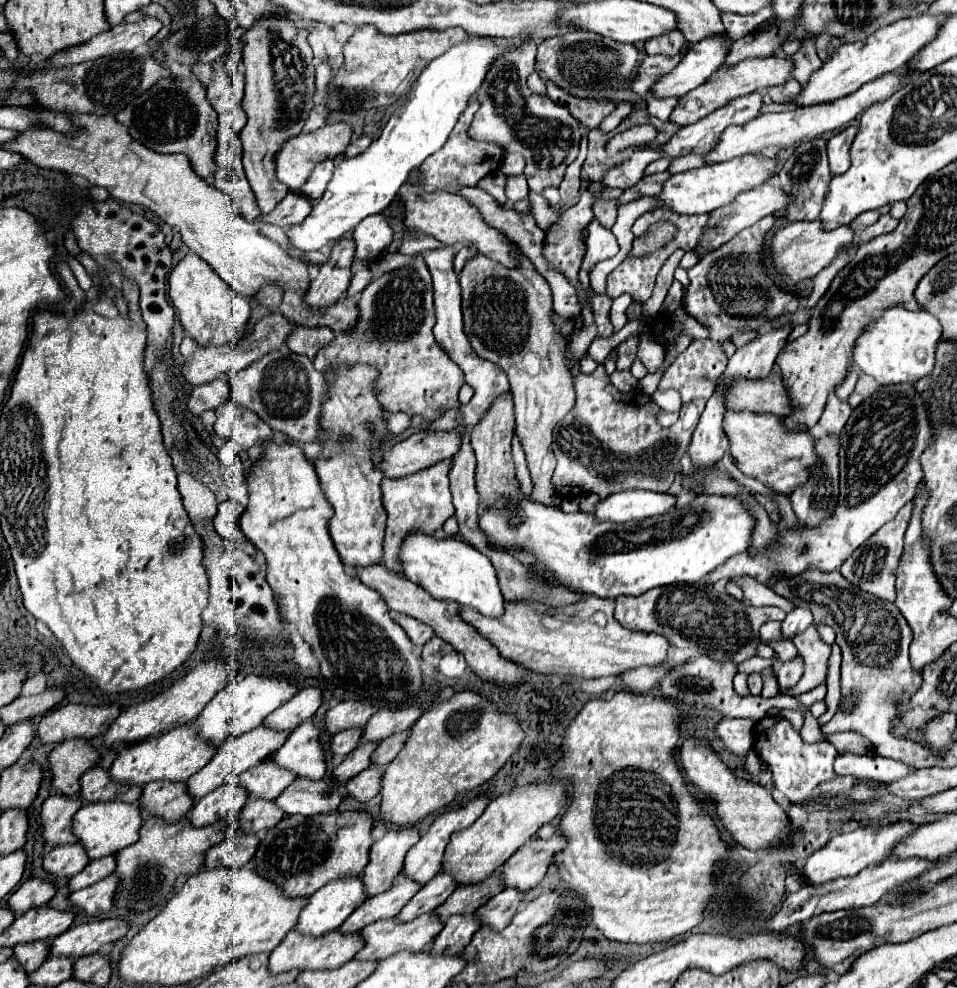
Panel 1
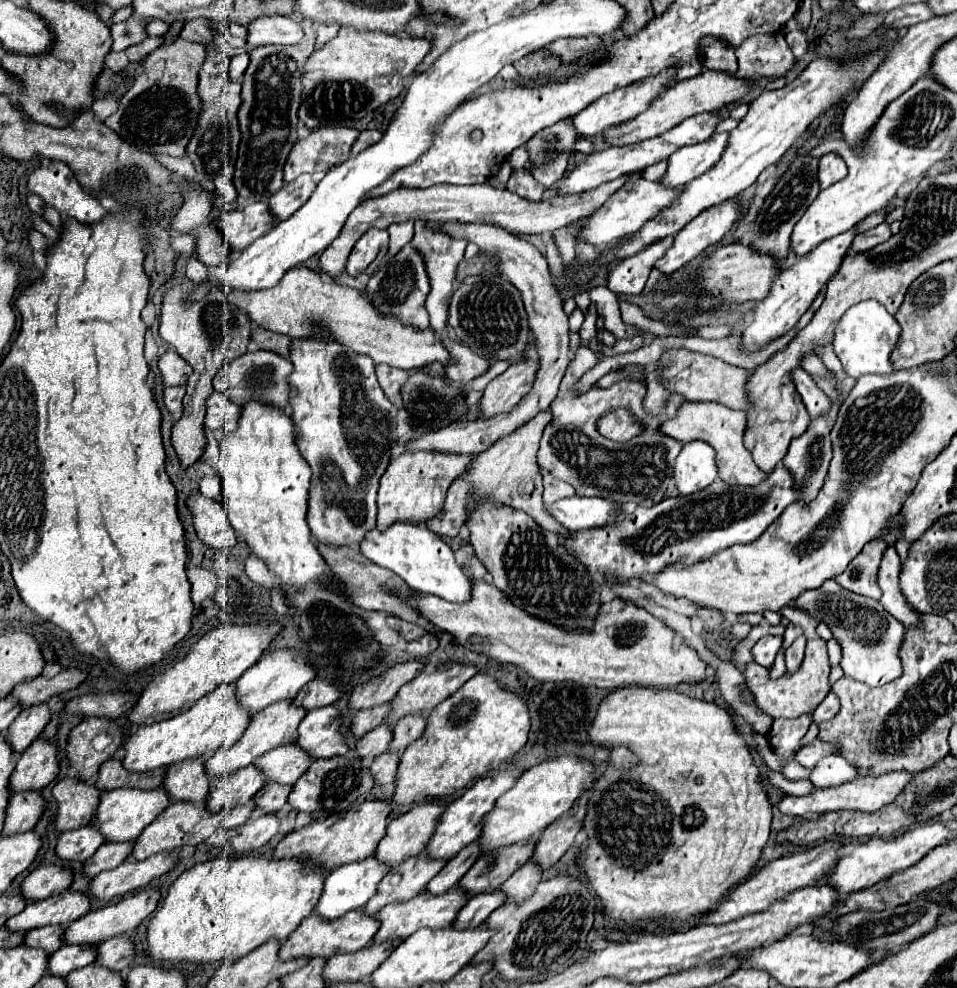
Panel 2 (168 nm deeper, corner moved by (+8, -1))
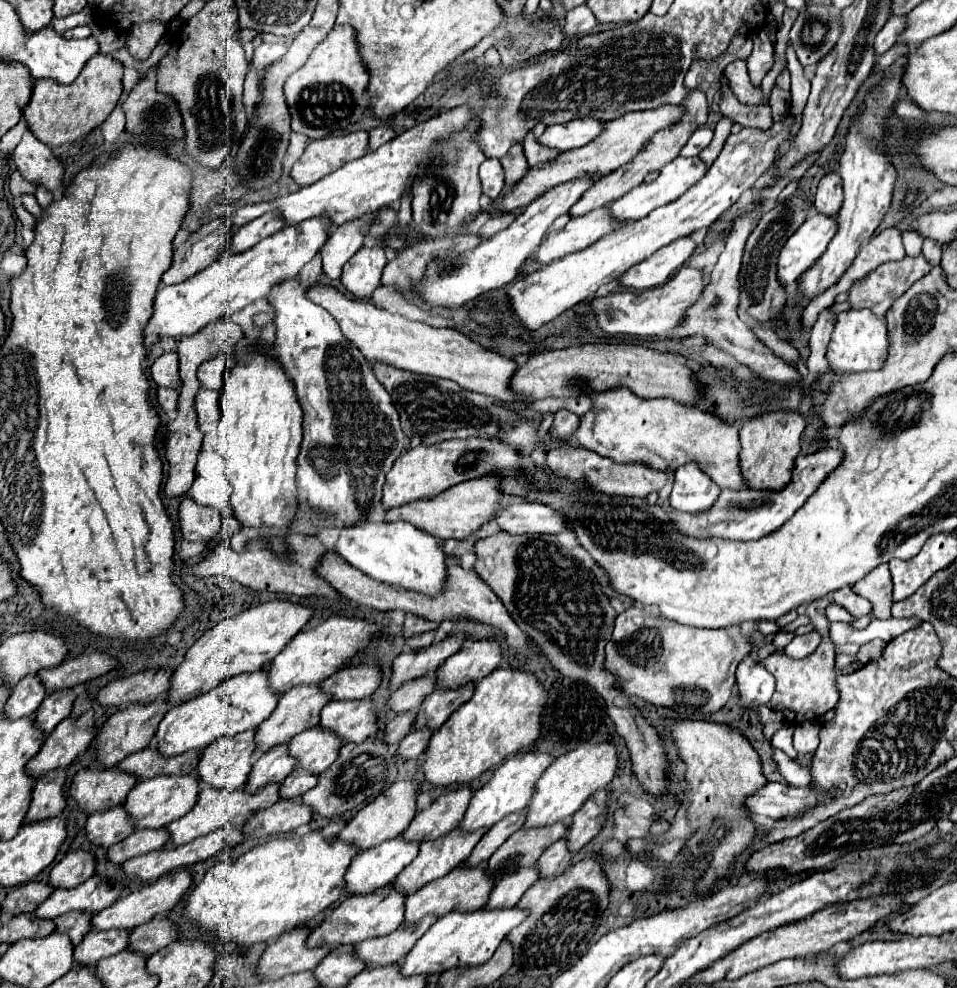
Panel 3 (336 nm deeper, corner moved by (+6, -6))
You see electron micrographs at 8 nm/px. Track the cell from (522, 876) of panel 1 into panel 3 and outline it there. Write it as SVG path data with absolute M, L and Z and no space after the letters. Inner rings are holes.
M587 799L587 803L573 815L571 827L569 827L569 851L577 853L583 845L587 845L593 837L597 837L597 833L601 831L601 823L599 823L599 815L605 811L605 807L599 807L593 799Z

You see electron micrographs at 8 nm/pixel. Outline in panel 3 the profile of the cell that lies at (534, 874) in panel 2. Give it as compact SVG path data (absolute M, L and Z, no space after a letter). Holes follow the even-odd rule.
M567 837L555 841L543 855L541 859L537 861L539 869L541 869L541 877L547 879L547 877L555 877L559 873L563 873L569 865L571 865L571 859L573 855L569 853L567 849Z

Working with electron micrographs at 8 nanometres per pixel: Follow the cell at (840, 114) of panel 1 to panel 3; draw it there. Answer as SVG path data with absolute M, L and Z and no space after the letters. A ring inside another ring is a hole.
M675 157L671 163L667 163L659 177L653 183L641 183L639 187L631 189L627 195L623 195L621 199L615 199L613 203L607 203L605 209L609 211L609 215L619 221L619 223L627 223L627 221L637 221L645 215L649 215L653 209L671 203L673 199L677 199L679 195L683 195L689 187L693 187L701 177L705 175L705 165L701 163L699 157Z

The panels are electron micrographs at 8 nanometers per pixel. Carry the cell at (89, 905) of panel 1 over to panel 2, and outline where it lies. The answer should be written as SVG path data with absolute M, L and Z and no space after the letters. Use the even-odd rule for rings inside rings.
M157 854L155 858L143 862L131 862L131 858L127 858L115 870L97 874L89 884L89 892L97 900L113 900L115 896L139 890L147 886L151 880L169 872L175 866L177 858L179 854Z

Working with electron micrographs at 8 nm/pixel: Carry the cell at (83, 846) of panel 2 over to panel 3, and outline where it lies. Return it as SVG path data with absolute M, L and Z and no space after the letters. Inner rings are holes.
M117 805L113 809L89 815L85 831L91 843L101 847L111 847L129 837L135 831L135 825L125 807Z

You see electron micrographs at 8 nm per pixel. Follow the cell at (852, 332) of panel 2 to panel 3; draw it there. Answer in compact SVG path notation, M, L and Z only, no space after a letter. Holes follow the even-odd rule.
M851 309L837 315L825 357L833 371L841 371L841 373L873 371L881 367L881 363L885 363L887 347L889 347L889 337L887 337L885 321L873 315L873 311L869 309Z

